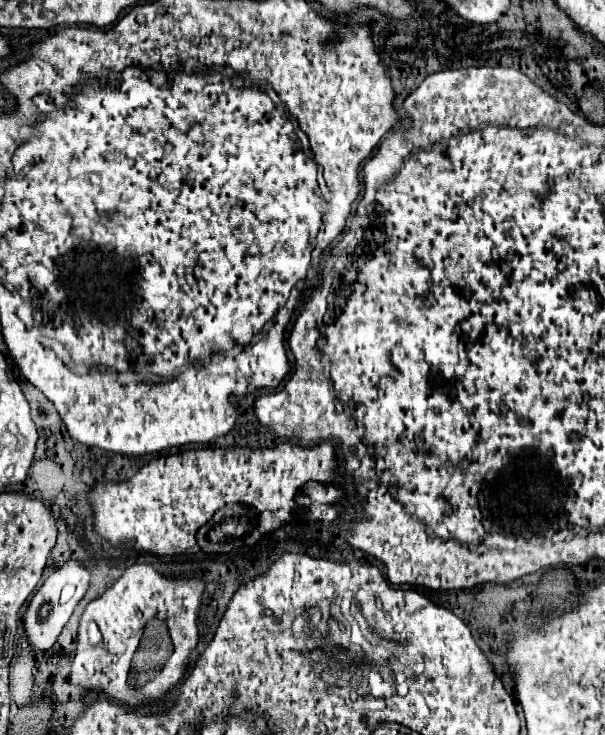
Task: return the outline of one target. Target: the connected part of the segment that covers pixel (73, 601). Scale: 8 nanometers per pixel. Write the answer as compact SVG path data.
M68 562L60 568L52 568L50 576L46 578L46 582L42 584L42 588L34 594L34 598L28 604L28 610L24 614L24 632L26 632L26 640L30 644L32 650L36 652L46 652L50 650L62 628L66 626L66 622L70 620L76 604L82 600L82 596L88 590L88 582L90 582L90 568L82 566L78 562Z

